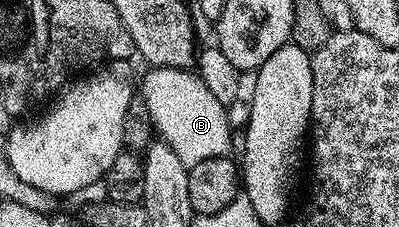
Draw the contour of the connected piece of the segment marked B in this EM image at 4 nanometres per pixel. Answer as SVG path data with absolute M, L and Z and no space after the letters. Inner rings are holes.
M152 67L141 78L143 94L156 133L173 148L187 167L202 160L226 157L233 138L226 105L205 90L202 80L190 69L182 67Z

